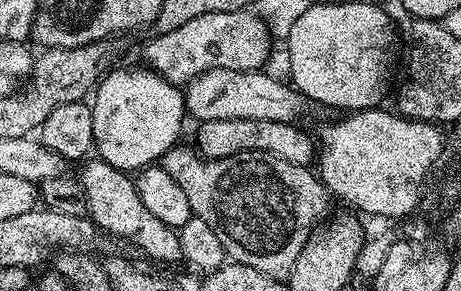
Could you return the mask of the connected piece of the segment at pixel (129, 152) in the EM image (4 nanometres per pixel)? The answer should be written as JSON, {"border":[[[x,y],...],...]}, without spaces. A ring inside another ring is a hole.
{"border":[[[150,68],[115,70],[100,77],[90,99],[93,116],[93,150],[118,170],[138,172],[180,141],[185,119],[185,94]]]}

